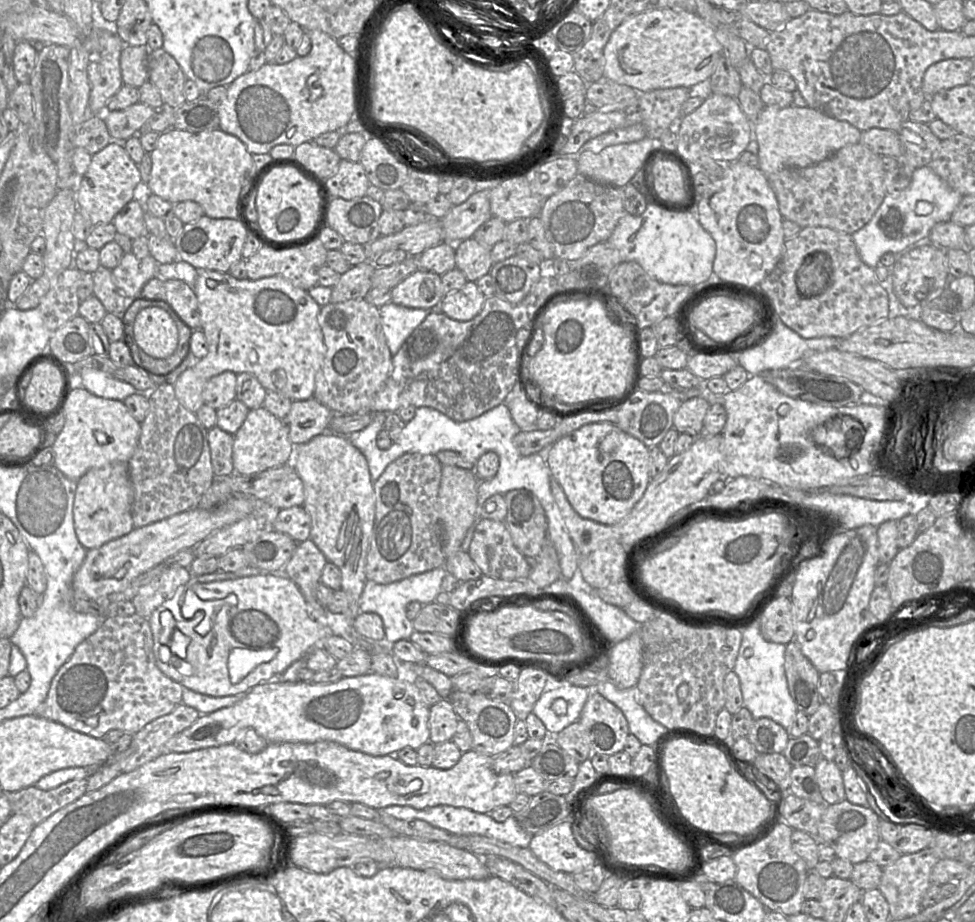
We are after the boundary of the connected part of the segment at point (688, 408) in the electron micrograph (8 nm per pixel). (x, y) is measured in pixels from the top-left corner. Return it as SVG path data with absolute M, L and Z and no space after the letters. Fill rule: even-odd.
M693 397L681 403L673 419L673 427L679 434L689 434L694 438L701 435L703 421L710 405L702 397Z

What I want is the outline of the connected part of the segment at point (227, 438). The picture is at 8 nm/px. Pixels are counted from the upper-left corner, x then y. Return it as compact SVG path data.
M215 426L208 430L208 443L215 478L228 478L234 473L234 435Z

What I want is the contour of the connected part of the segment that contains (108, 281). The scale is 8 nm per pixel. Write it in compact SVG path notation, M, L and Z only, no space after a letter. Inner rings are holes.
M99 267L93 273L93 281L93 295L103 304L107 313L114 315L122 315L125 313L129 299L114 284L112 270Z

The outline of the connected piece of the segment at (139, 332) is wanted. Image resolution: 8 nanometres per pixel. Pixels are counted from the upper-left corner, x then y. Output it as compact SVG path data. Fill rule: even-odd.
M148 307L136 316L134 338L149 357L166 359L178 346L178 329L167 311L159 307Z

